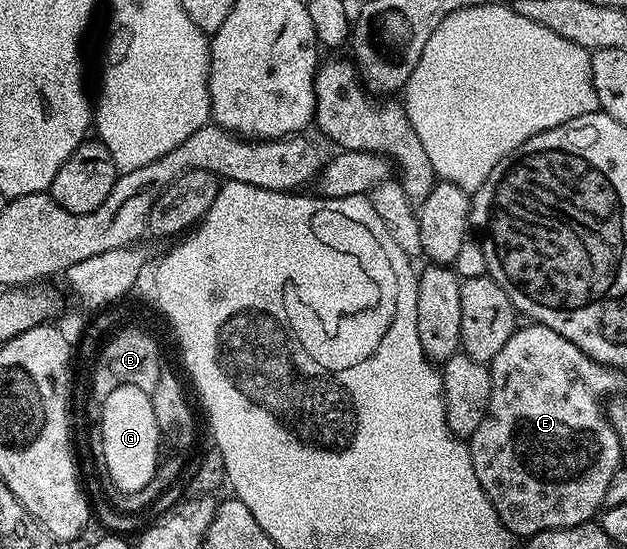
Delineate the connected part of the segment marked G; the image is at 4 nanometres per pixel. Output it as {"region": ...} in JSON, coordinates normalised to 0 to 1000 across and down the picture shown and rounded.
{"region":[[[191,701],[191,709],[179,709],[179,716],[172,716],[172,723],[159,736],[159,749],[163,749],[159,838],[169,849],[169,858],[175,863],[185,893],[196,894],[195,902],[201,905],[219,903],[222,896],[231,894],[241,885],[238,880],[244,876],[246,863],[252,858],[255,794],[249,756],[244,750],[241,714],[217,709],[217,701]]]}

